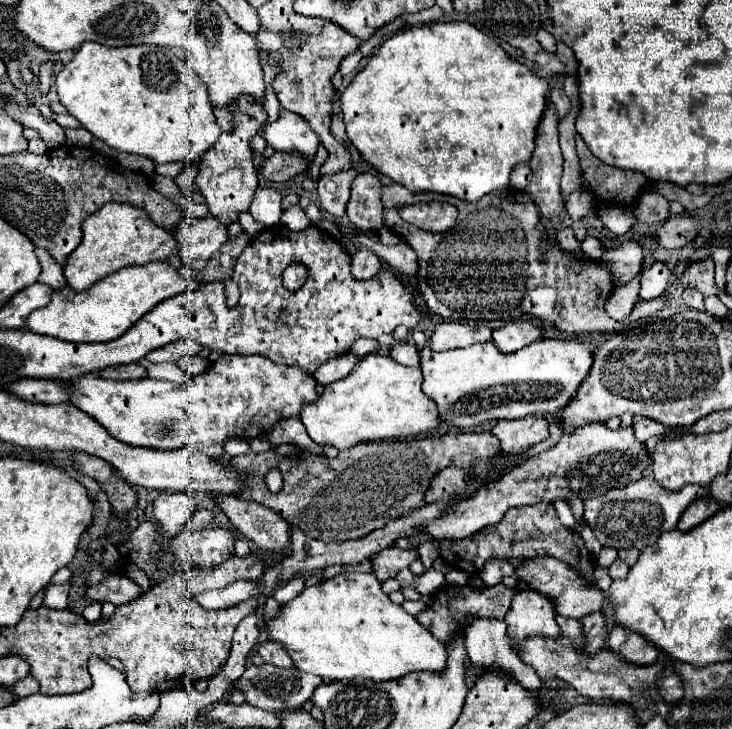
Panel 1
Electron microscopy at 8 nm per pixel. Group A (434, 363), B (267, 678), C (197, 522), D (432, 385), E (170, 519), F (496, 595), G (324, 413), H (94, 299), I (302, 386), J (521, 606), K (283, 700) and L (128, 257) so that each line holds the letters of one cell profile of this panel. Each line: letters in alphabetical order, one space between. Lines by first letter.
A D
B K
C
E
F
G
H
I
J
L

